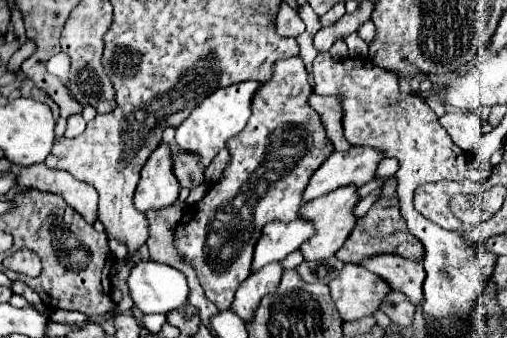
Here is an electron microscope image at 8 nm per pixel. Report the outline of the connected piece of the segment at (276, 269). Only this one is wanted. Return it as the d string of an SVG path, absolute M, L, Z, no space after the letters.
M281 262L267 264L265 268L261 268L261 272L253 272L249 278L241 282L241 288L237 288L231 310L239 314L243 320L251 320L259 300L265 294L271 294L277 290L281 276L283 276Z

